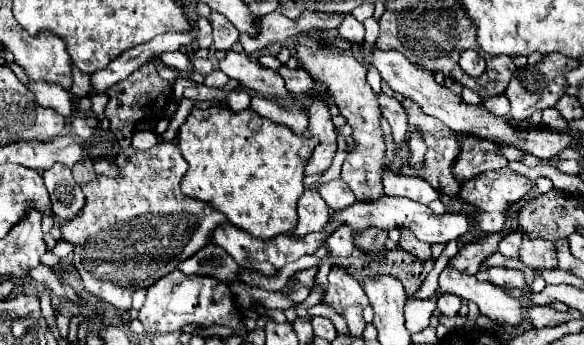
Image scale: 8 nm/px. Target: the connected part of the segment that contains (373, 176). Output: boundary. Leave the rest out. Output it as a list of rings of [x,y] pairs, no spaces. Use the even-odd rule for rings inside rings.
[[[319,32],[299,34],[295,54],[297,54],[299,62],[303,64],[303,68],[315,78],[315,82],[319,82],[321,88],[333,98],[339,112],[345,116],[347,124],[353,128],[355,148],[353,148],[353,152],[347,154],[347,158],[343,162],[341,178],[353,190],[357,202],[371,202],[371,200],[383,198],[385,196],[385,192],[383,192],[385,140],[383,140],[383,132],[379,126],[379,120],[381,120],[379,102],[377,102],[375,92],[371,90],[371,86],[367,86],[367,80],[365,80],[367,68],[351,54],[339,54],[333,48],[325,48],[321,44]]]

